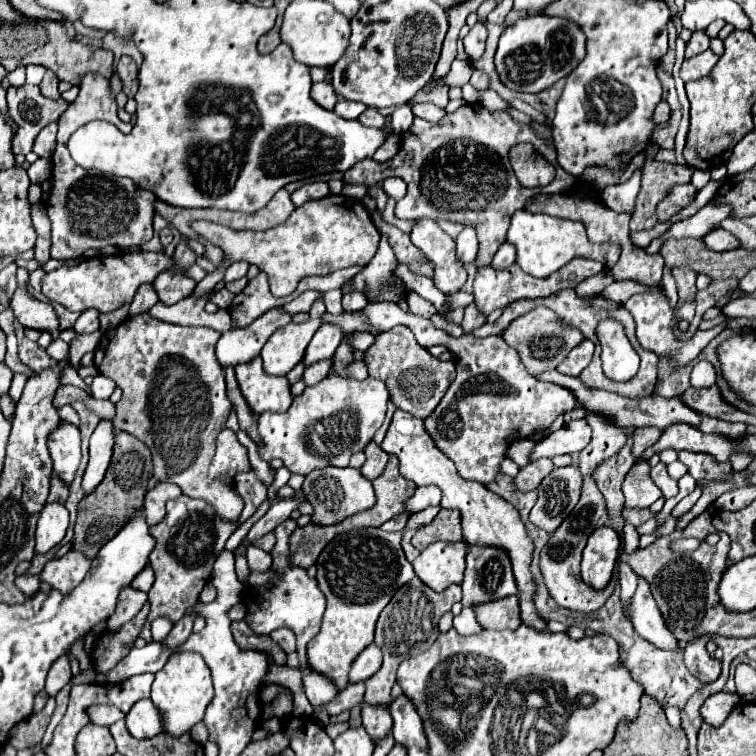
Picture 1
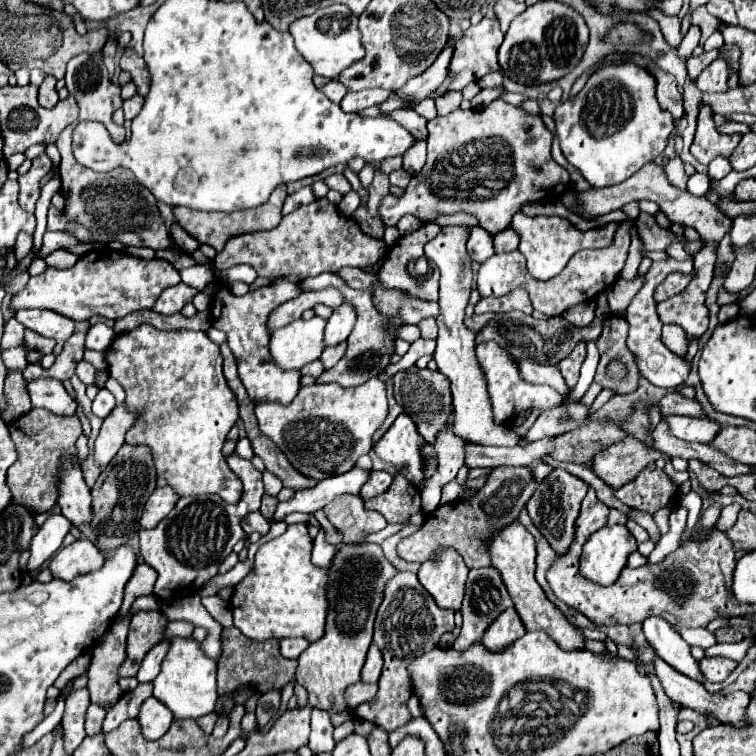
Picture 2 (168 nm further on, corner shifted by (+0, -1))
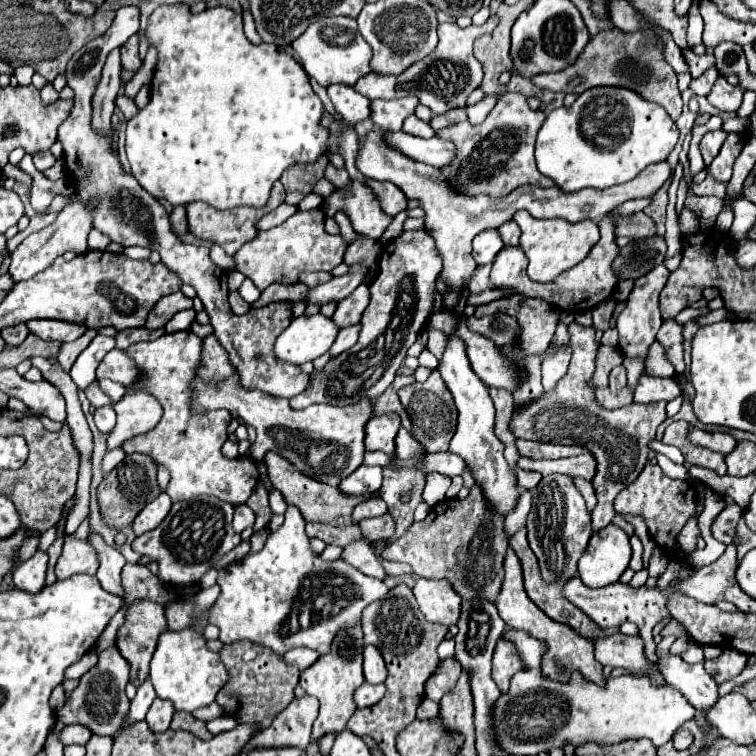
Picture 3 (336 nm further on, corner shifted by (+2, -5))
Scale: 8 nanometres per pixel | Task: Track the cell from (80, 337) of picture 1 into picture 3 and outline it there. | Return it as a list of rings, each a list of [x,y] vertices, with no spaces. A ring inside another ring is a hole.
[[[97,380],[91,382],[91,384],[85,388],[85,396],[89,398],[89,402],[91,402],[95,408],[105,406],[105,404],[111,404],[111,400],[107,398],[107,394],[99,388],[99,382],[97,382]]]

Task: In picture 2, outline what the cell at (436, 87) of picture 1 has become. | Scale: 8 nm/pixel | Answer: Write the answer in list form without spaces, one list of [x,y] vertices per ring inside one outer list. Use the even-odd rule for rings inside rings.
[[[447,92],[445,96],[439,96],[439,100],[435,100],[435,102],[437,102],[437,114],[445,116],[445,114],[449,114],[449,112],[459,108],[461,92]]]

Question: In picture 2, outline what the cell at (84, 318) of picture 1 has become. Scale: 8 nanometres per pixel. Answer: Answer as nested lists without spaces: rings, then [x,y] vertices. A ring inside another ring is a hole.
[[[99,322],[99,324],[89,328],[87,340],[85,340],[85,348],[87,350],[97,350],[97,352],[107,352],[113,340],[115,340],[113,328],[109,328],[109,326]]]

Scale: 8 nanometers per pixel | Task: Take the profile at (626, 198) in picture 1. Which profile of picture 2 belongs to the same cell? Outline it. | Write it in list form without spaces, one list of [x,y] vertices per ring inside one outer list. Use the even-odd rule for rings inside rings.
[[[517,212],[513,216],[511,226],[521,236],[519,250],[527,260],[529,274],[537,280],[549,280],[555,274],[559,274],[567,266],[569,258],[583,248],[605,248],[605,246],[609,246],[613,240],[615,228],[617,228],[617,224],[603,224],[603,226],[591,228],[587,232],[581,232],[565,218],[559,218],[559,216],[525,216],[523,212]]]

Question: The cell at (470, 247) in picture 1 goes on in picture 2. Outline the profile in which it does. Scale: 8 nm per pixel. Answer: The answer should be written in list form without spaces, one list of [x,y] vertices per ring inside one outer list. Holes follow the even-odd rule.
[[[473,226],[469,242],[467,242],[467,250],[475,262],[485,262],[487,258],[495,254],[493,236],[487,234],[487,230],[483,230],[481,226]]]

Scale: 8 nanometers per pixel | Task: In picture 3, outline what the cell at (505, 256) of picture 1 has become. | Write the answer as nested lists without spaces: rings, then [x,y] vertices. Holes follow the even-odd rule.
[[[513,220],[499,226],[499,234],[501,234],[501,240],[505,246],[517,246],[519,244],[519,226]]]

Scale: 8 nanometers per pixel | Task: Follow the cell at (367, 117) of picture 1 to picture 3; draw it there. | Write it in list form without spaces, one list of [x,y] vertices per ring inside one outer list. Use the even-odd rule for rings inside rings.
[[[409,116],[409,118],[405,118],[405,122],[403,122],[403,130],[405,130],[407,134],[411,134],[411,136],[419,136],[419,138],[429,138],[429,136],[433,136],[433,128],[431,128],[427,122],[419,120],[417,116]]]

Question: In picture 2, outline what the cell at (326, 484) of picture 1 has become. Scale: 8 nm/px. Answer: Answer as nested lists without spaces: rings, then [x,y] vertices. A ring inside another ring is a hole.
[[[339,496],[323,508],[327,520],[343,534],[343,544],[363,544],[367,534],[379,532],[387,522],[377,514],[363,508],[359,496]]]

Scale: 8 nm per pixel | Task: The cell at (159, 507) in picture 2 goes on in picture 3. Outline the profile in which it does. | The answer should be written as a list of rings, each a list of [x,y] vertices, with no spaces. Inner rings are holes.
[[[161,492],[161,494],[159,494],[153,502],[149,502],[149,504],[139,512],[139,516],[135,518],[135,522],[133,522],[135,534],[141,536],[141,534],[157,528],[157,526],[163,522],[163,518],[169,514],[169,508],[171,508],[171,498],[169,498],[165,492]]]

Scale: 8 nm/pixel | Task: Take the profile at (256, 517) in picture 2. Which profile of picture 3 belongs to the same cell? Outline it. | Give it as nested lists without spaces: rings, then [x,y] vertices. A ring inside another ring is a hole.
[[[247,504],[239,506],[239,508],[235,510],[235,518],[233,518],[233,528],[235,528],[235,532],[241,534],[245,528],[251,528],[253,524],[255,524],[255,514],[253,514],[253,510],[251,510]]]

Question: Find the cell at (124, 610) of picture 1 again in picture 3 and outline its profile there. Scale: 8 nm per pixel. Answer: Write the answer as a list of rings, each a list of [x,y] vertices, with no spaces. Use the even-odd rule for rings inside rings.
[[[111,646],[111,648],[103,650],[103,652],[99,652],[97,666],[93,666],[79,680],[79,686],[73,690],[71,698],[57,712],[57,718],[63,724],[83,724],[93,734],[113,736],[121,726],[123,716],[129,712],[129,698],[125,696],[127,682],[129,682],[129,662],[121,656],[119,648]]]

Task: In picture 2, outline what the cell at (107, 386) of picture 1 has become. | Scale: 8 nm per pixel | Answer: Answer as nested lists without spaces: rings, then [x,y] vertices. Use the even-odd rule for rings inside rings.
[[[101,388],[99,394],[97,394],[97,398],[93,400],[93,414],[103,420],[103,418],[107,418],[107,416],[111,414],[113,408],[115,408],[115,398],[113,398],[113,394],[111,394],[109,390]]]

